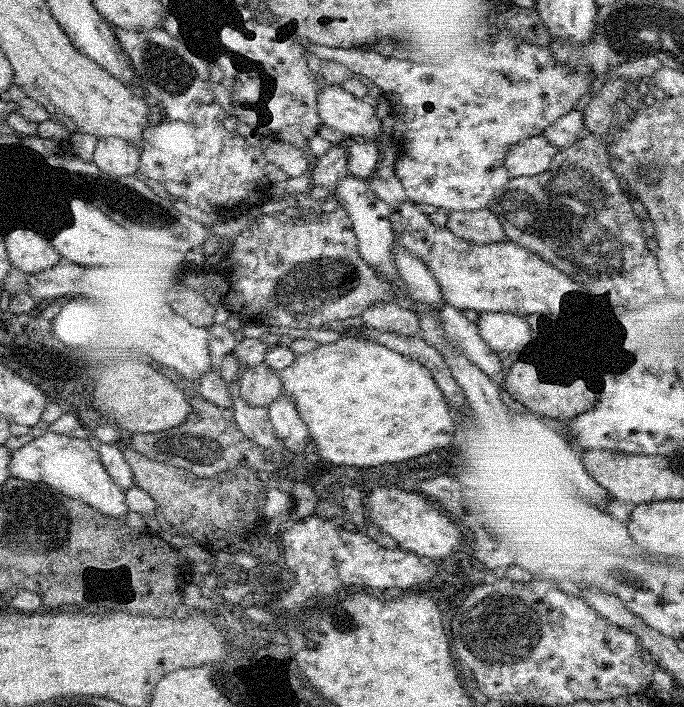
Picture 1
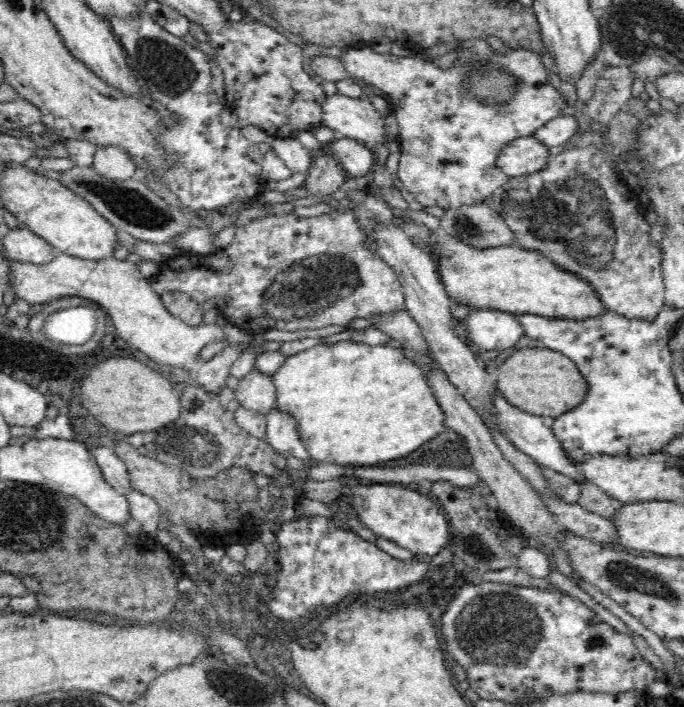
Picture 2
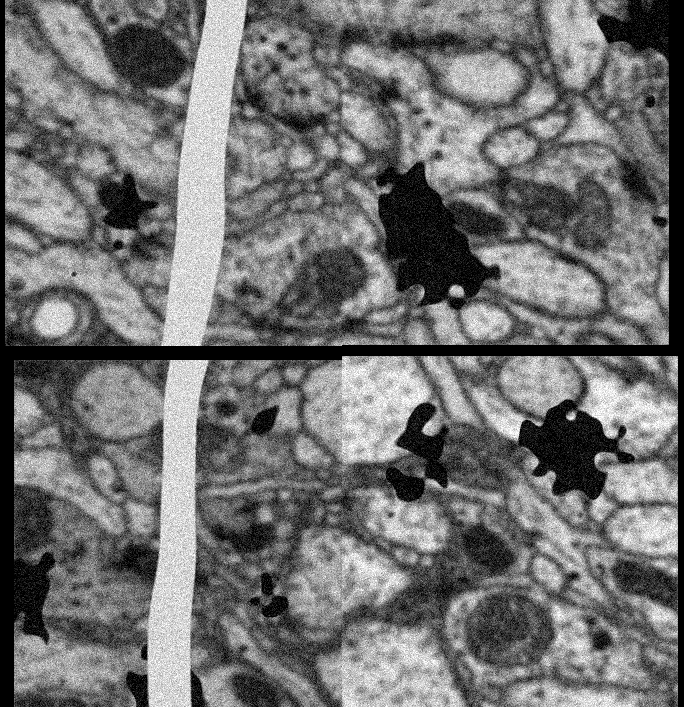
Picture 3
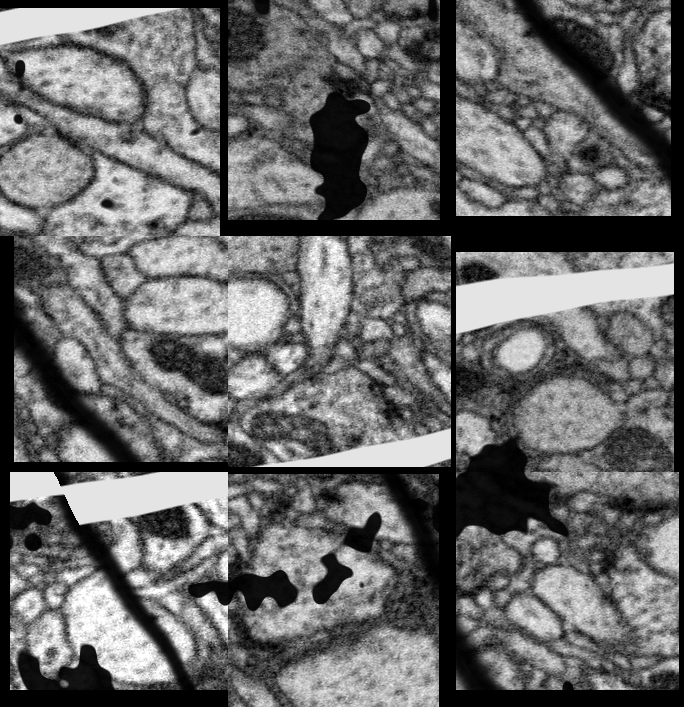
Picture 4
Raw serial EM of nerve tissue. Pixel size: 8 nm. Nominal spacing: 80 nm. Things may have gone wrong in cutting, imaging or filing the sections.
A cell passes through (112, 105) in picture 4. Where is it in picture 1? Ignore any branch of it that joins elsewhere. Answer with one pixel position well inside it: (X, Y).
(502, 278)

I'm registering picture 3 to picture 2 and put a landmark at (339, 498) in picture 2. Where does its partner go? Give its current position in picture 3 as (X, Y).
(349, 501)

